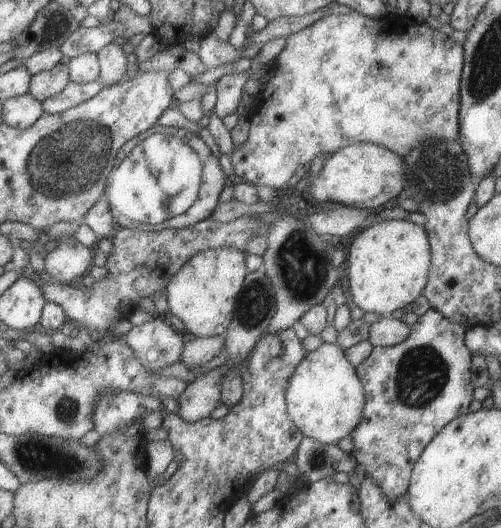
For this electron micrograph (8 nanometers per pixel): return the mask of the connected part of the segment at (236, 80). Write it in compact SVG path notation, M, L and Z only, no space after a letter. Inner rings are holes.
M248 72L227 73L215 82L216 101L212 111L216 112L221 119L238 108L242 86L249 78Z

